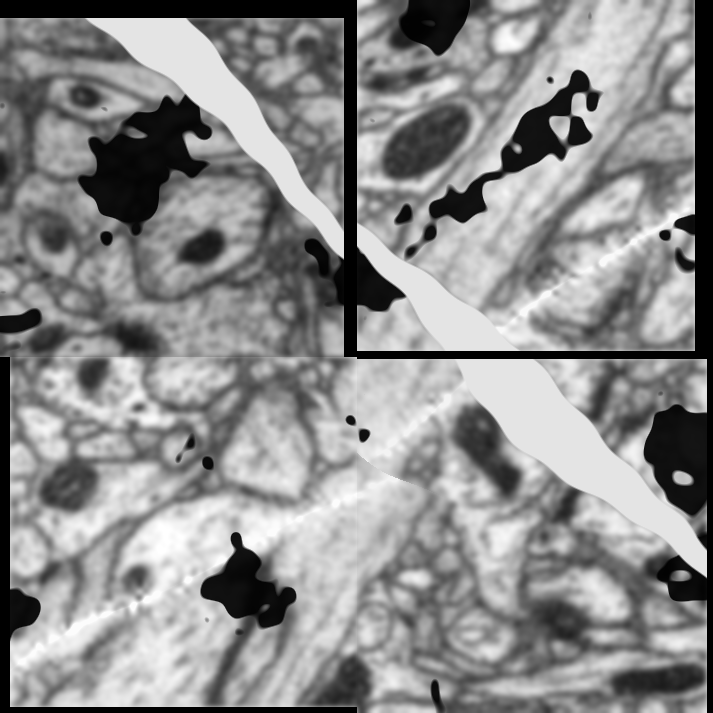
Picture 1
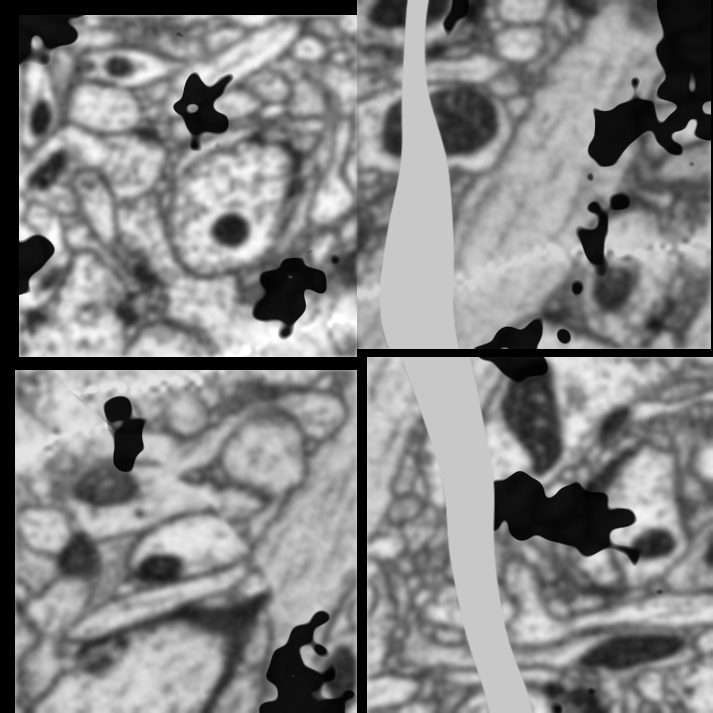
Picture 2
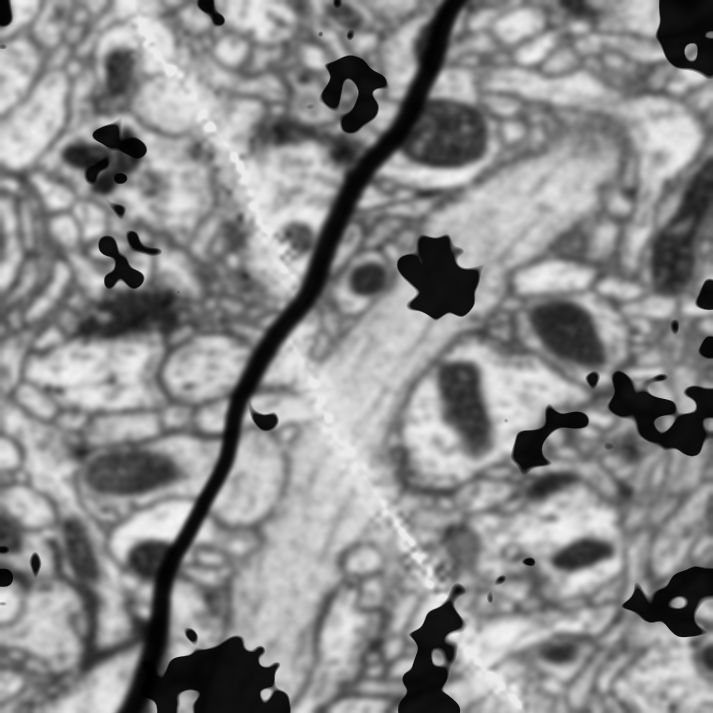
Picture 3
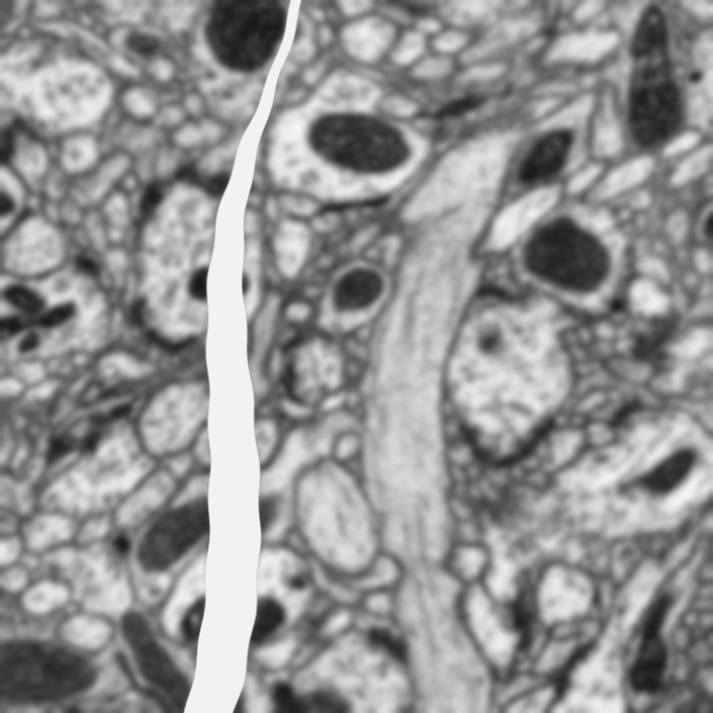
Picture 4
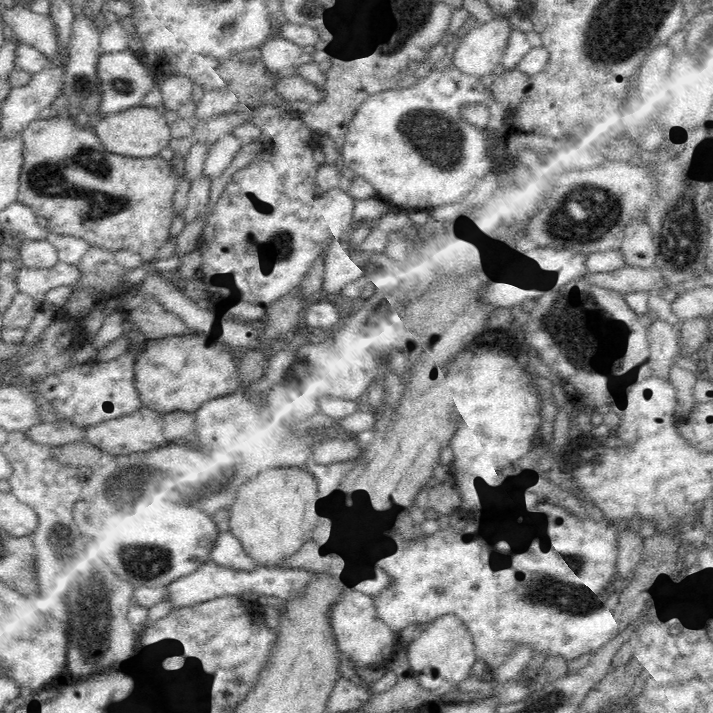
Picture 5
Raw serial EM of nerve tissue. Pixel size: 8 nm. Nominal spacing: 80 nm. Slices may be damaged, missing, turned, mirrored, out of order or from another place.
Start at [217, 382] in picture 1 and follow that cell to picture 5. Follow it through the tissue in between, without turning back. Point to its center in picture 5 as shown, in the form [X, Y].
[181, 373]

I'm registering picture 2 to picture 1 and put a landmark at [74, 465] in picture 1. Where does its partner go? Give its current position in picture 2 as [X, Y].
[100, 465]

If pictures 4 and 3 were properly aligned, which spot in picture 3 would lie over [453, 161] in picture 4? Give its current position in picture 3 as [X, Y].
[506, 186]

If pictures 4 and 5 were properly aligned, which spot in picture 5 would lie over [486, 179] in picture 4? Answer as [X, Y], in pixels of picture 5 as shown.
[535, 204]

